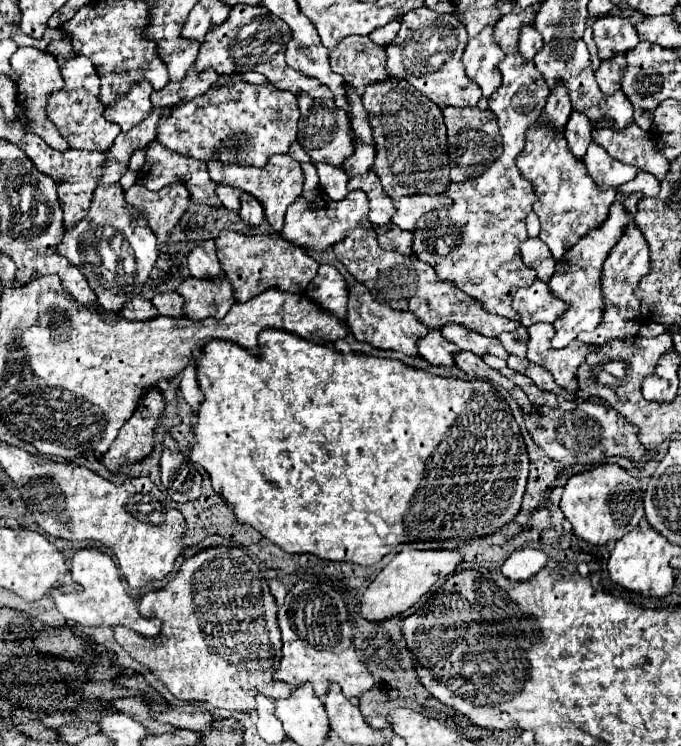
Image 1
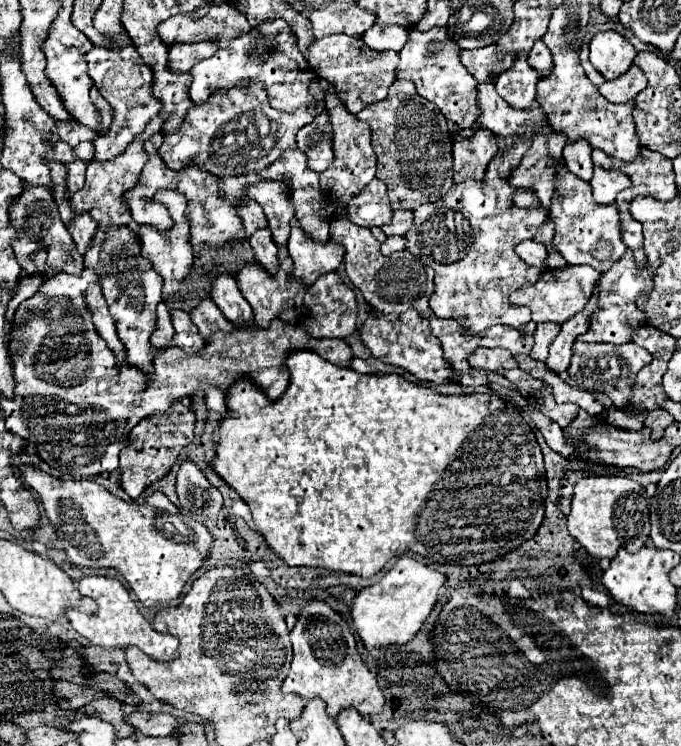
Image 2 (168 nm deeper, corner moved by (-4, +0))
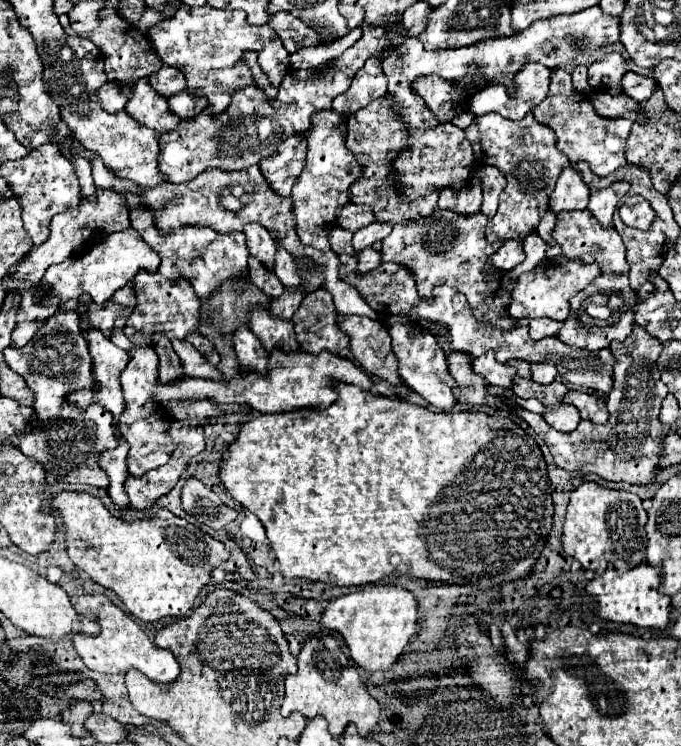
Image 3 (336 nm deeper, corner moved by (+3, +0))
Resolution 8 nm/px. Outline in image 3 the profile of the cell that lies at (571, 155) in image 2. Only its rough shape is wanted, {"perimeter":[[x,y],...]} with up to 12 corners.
{"perimeter":[[571,165],[557,179],[549,207],[585,209],[589,187]]}

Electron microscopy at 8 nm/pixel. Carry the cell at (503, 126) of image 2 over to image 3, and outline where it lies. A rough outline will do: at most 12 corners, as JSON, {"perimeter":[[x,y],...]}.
{"perimeter":[[477,115],[477,165],[509,179],[487,241],[537,229],[569,159],[535,121]]}

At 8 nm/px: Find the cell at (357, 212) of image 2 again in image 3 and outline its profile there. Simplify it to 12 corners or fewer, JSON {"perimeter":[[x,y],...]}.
{"perimeter":[[345,205],[337,225],[357,231],[375,221],[371,205]]}

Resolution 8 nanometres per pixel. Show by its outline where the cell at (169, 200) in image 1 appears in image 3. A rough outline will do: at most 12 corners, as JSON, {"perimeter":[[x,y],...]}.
{"perimeter":[[133,277],[137,305],[125,335],[197,329],[199,297],[185,277]]}

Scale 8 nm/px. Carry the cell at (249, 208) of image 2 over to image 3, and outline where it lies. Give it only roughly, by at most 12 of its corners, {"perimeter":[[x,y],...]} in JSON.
{"perimeter":[[247,223],[249,253],[273,269],[273,239],[261,223]]}

